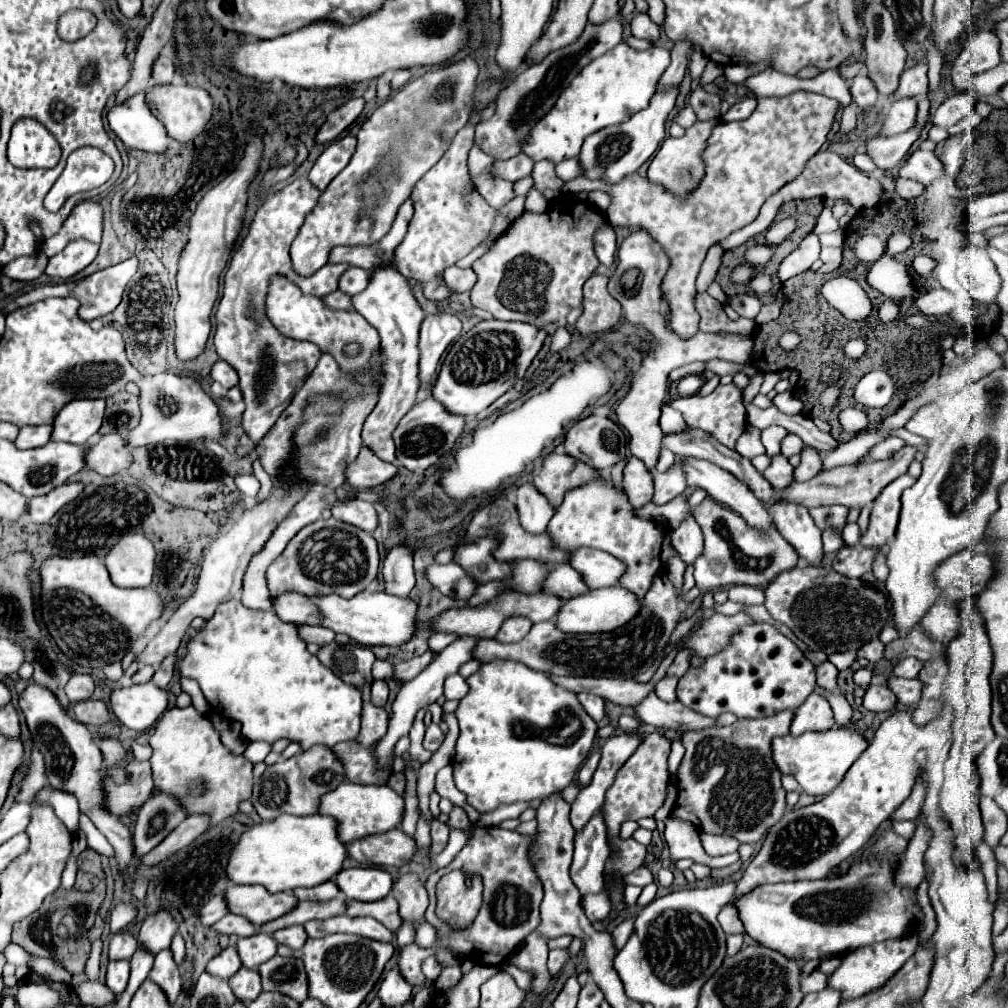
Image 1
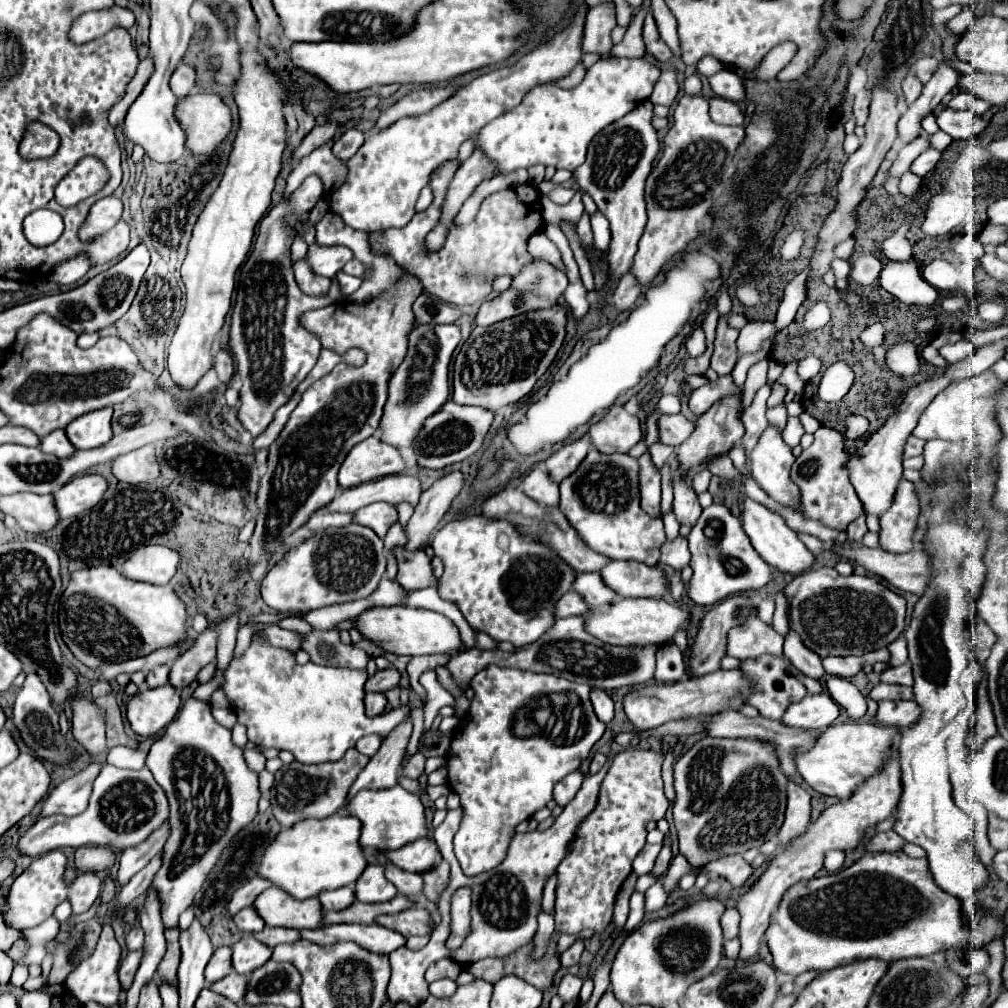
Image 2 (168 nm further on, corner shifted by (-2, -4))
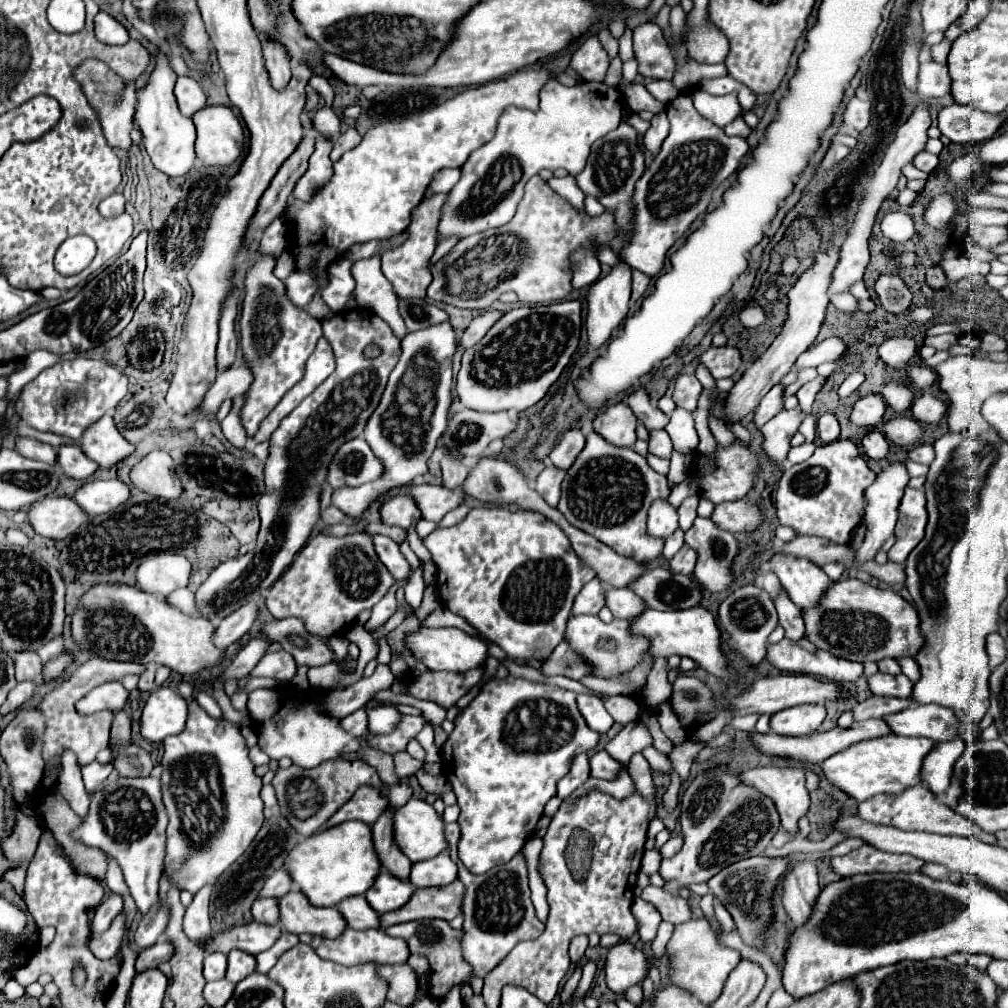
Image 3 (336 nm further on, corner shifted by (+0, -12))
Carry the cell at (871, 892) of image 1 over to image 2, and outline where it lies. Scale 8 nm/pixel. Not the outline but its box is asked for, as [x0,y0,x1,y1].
[765,852,1005,976]

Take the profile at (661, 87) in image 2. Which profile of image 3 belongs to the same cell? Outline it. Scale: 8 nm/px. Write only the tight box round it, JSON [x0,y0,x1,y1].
[645,112,669,154]

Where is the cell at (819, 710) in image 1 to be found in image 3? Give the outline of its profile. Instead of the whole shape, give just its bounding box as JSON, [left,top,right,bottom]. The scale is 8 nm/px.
[771,704,825,736]

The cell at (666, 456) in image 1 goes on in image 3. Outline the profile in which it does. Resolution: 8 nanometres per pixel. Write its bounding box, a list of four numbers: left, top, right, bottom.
[649,432,673,458]

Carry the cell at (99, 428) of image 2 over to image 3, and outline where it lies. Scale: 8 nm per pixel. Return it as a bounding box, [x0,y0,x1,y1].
[81,416,133,468]

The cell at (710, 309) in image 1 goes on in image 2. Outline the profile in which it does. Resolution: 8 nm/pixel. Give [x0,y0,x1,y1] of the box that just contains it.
[711,316,739,376]

